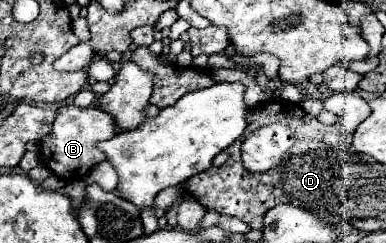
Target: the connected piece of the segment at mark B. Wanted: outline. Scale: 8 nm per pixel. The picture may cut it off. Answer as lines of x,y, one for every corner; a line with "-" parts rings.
61,105
57,109
57,119
53,121
53,131
41,139
41,161
47,165
57,177
63,179
83,179
85,173
91,171
97,163
105,159
105,153
97,147
99,141
117,135
117,125
113,115
105,113
97,107
75,107
75,105

